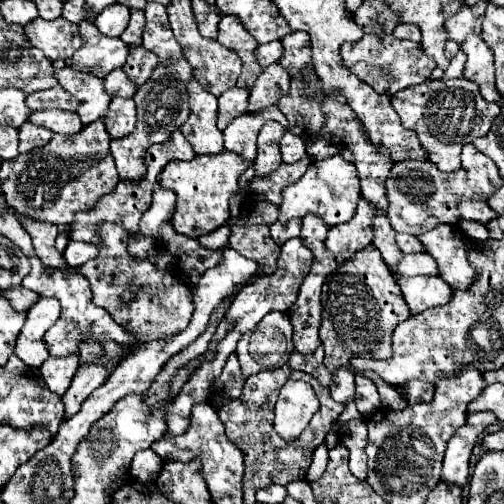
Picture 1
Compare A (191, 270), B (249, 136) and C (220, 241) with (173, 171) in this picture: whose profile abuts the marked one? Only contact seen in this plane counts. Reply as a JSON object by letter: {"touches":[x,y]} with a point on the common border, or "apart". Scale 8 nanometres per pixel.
{"A":{"touches":[181,232]},"B":{"touches":[238,154]},"C":{"touches":[211,232]}}

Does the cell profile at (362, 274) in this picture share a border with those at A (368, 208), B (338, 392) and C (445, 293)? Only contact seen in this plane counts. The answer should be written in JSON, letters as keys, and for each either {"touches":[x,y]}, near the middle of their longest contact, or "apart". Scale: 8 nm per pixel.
{"A":{"touches":[362,249]},"B":{"touches":[342,367]},"C":{"touches":[403,296]}}

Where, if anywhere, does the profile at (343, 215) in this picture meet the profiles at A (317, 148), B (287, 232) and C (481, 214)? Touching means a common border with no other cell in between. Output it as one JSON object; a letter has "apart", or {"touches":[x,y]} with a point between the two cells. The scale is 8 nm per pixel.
{"A":{"touches":[324,158]},"B":{"touches":[289,220]},"C":"apart"}

